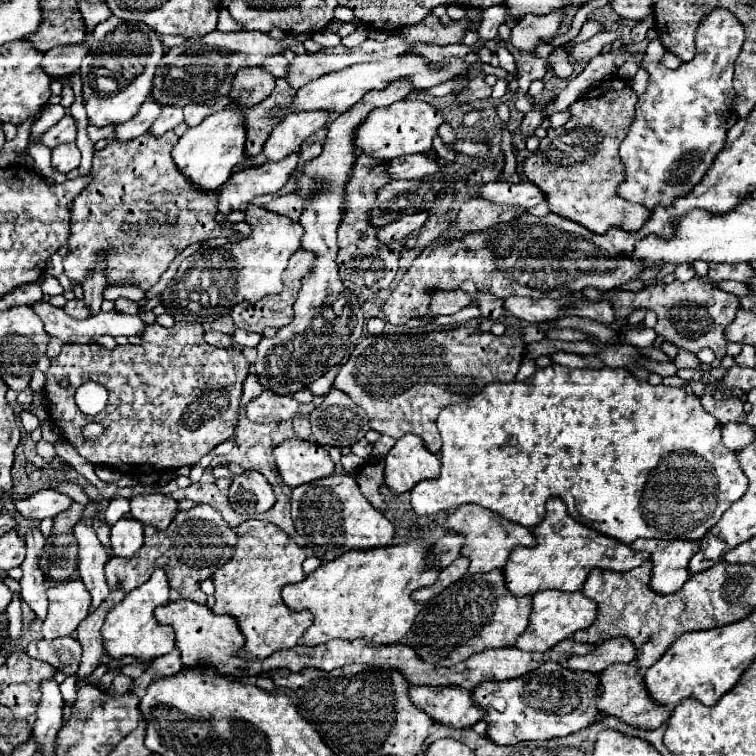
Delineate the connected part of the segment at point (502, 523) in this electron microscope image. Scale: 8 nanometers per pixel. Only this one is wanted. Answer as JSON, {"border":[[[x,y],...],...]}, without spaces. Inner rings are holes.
{"border":[[[464,504],[456,512],[452,512],[446,520],[446,528],[466,536],[466,542],[462,546],[462,556],[470,558],[470,574],[502,568],[508,562],[510,552],[516,546],[534,546],[536,544],[536,536],[532,534],[530,528],[510,522],[504,516],[490,512],[488,508],[476,506],[476,504]]]}

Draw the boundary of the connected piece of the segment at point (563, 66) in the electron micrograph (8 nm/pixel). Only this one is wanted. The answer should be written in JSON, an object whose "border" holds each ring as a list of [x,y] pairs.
{"border":[[[556,48],[556,50],[552,52],[552,56],[550,56],[550,64],[552,64],[556,76],[560,78],[567,78],[574,71],[573,65],[568,59],[568,53],[564,48]]]}

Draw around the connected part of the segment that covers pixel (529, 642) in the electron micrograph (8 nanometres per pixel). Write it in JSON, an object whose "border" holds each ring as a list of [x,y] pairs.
{"border":[[[544,590],[534,594],[530,624],[526,632],[516,640],[516,648],[520,650],[536,650],[546,652],[564,638],[572,636],[576,630],[588,628],[596,620],[596,602],[584,596],[582,592],[560,592],[560,590]]]}

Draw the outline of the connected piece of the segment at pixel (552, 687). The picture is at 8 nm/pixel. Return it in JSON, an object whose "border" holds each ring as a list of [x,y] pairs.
{"border":[[[546,662],[538,670],[502,682],[484,682],[472,690],[474,702],[486,710],[486,736],[496,744],[518,744],[524,740],[550,740],[568,736],[602,718],[596,708],[600,676],[594,672],[564,670],[560,662]]]}

